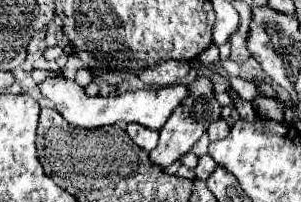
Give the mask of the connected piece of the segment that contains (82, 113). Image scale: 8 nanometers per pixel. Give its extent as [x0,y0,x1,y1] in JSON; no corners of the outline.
[39,74,187,130]

